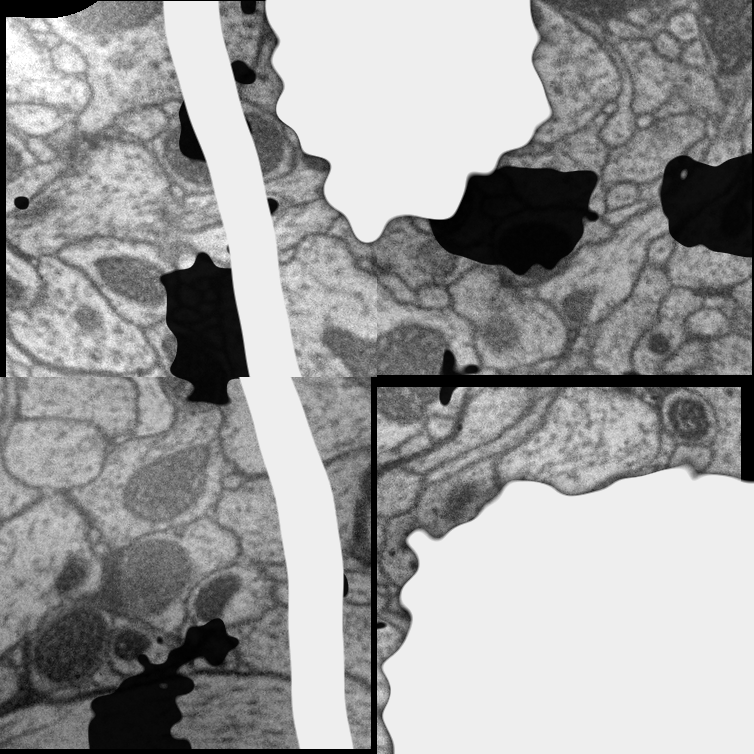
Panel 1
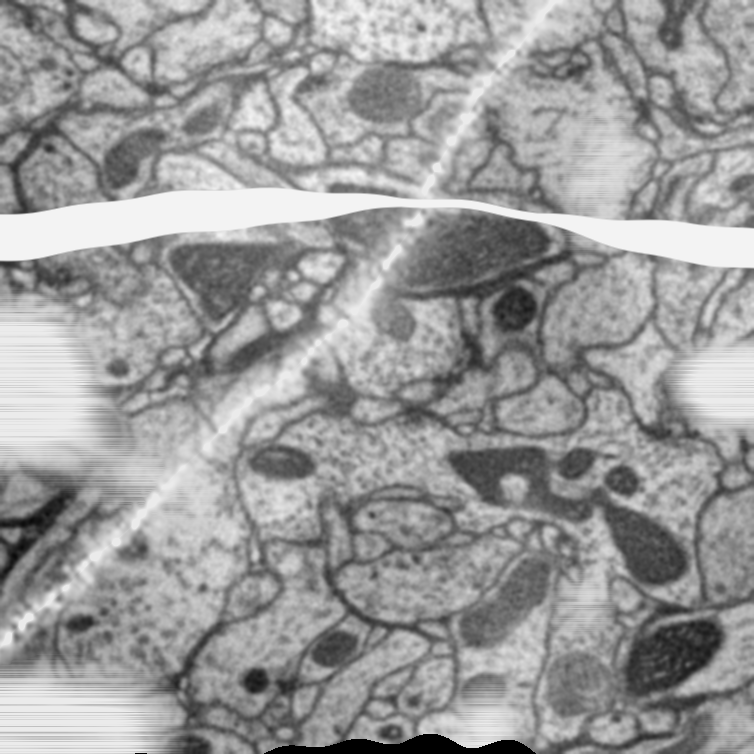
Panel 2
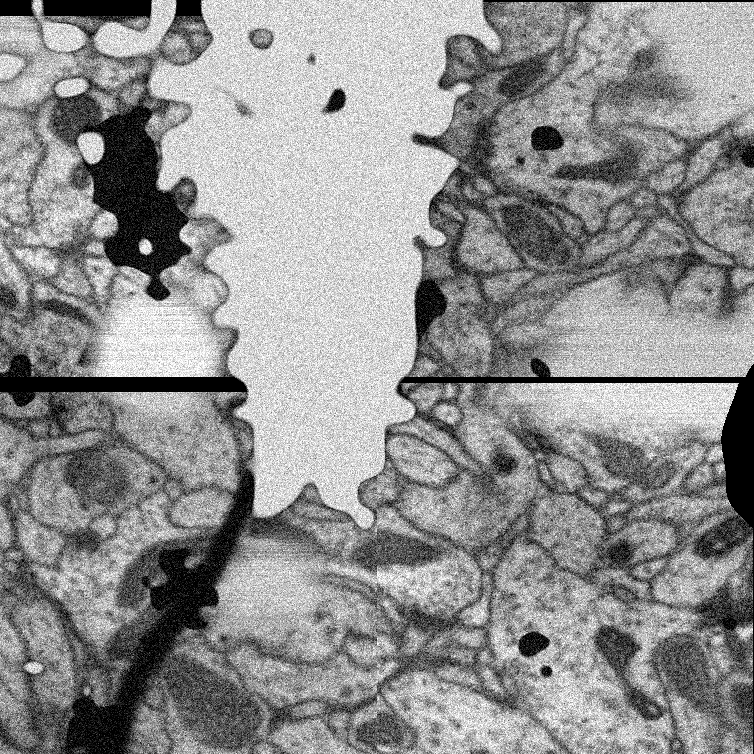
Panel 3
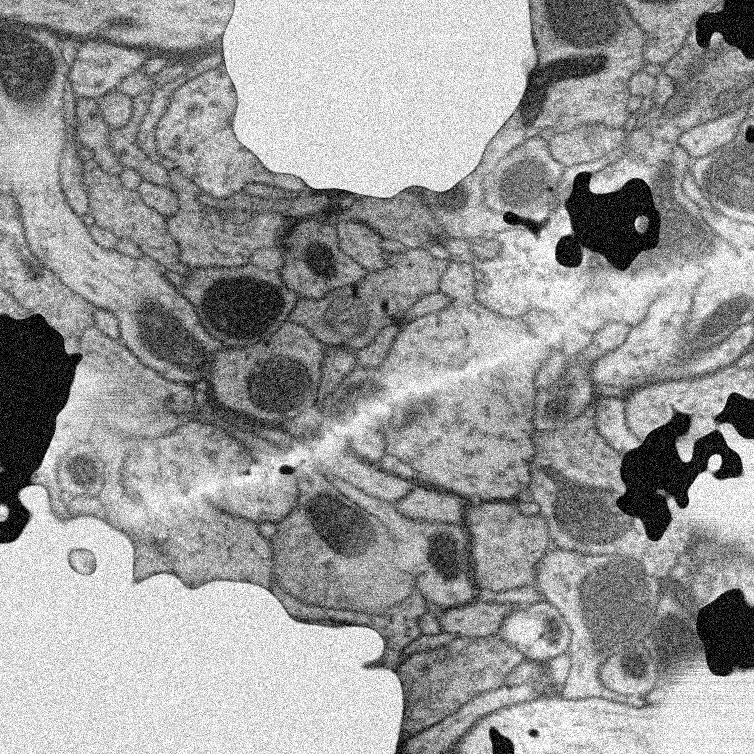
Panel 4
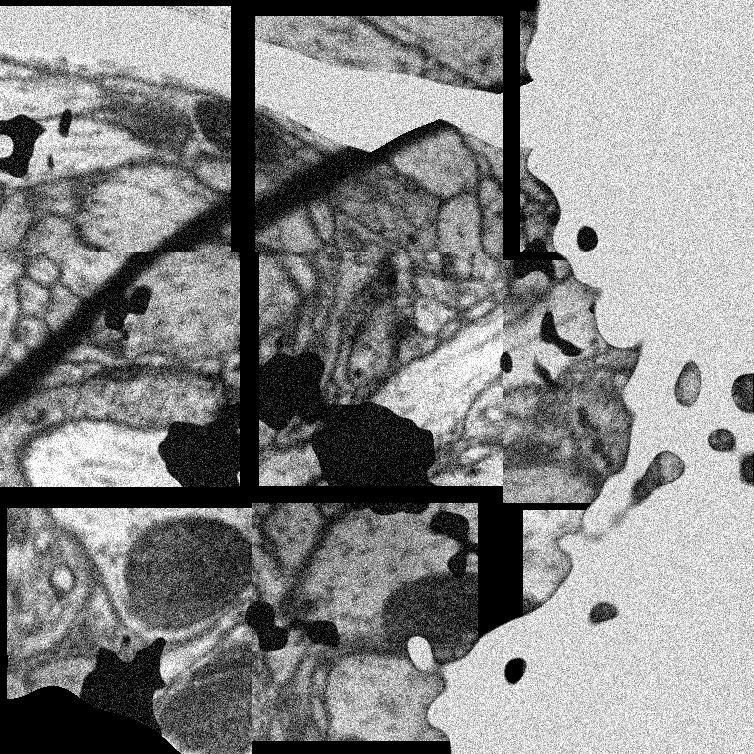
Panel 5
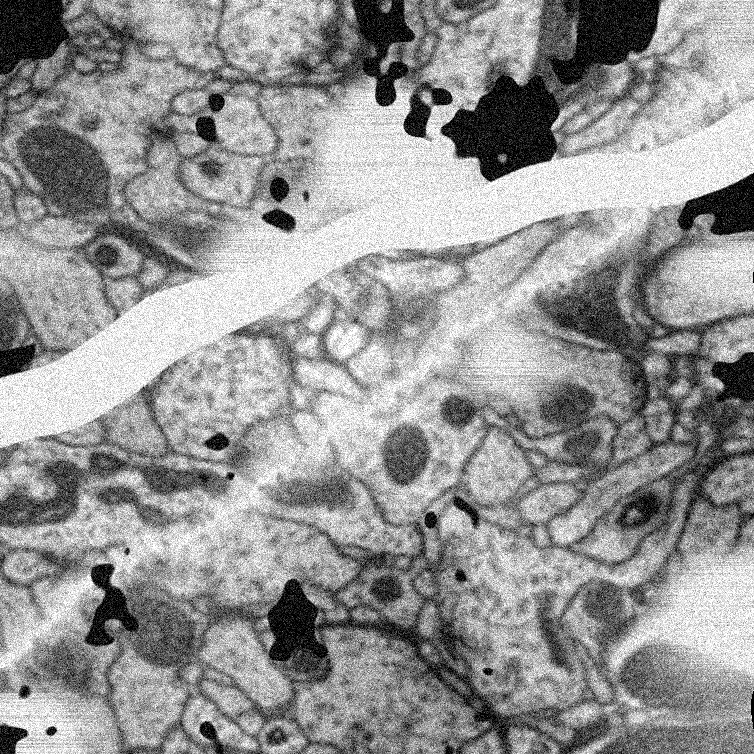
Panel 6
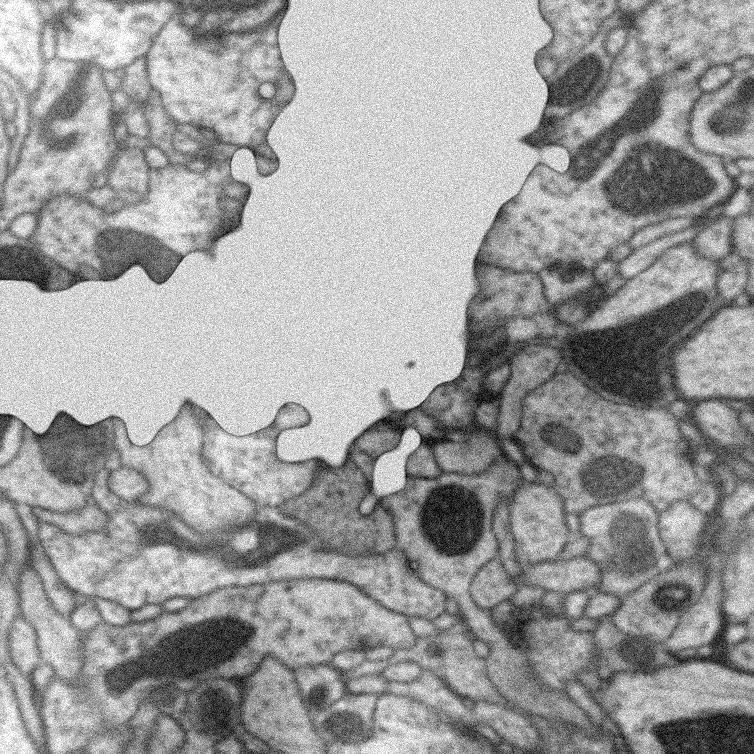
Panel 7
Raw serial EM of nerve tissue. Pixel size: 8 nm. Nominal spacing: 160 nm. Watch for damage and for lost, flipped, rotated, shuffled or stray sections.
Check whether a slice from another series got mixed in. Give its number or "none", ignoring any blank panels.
5

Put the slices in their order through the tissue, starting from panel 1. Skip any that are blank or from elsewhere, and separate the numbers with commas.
1, 4, 7, 6, 3, 2

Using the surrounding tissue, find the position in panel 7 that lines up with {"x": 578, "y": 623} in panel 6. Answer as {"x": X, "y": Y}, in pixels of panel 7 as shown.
{"x": 627, "y": 685}

